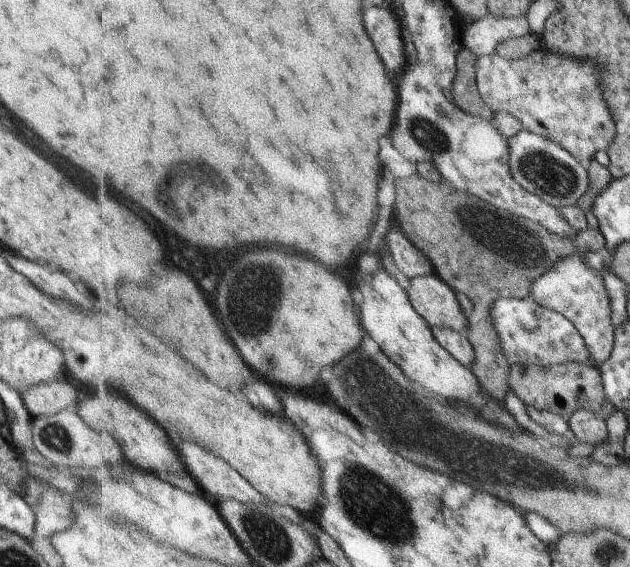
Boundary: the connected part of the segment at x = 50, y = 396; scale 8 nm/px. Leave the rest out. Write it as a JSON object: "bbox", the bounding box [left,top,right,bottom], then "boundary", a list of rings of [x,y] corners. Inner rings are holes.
{"bbox":[21,378,77,416],"boundary":[[[59,378],[49,384],[38,384],[21,394],[29,416],[51,416],[59,410],[77,404],[77,390],[67,380]]]}

